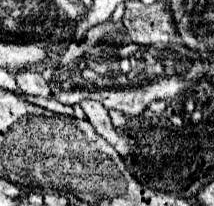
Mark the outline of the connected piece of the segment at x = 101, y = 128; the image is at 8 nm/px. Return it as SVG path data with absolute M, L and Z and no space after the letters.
M86 98L84 102L80 102L80 106L82 106L86 118L96 126L96 132L98 132L100 136L104 136L104 138L118 150L120 156L126 156L126 154L128 154L128 142L126 142L124 136L120 136L120 134L112 128L110 116L108 116L108 108L104 108L100 102L90 100L90 98Z

